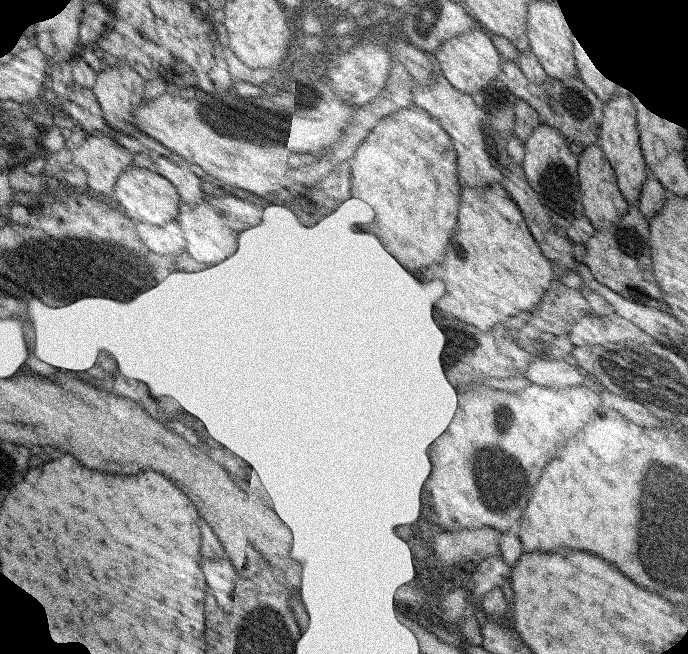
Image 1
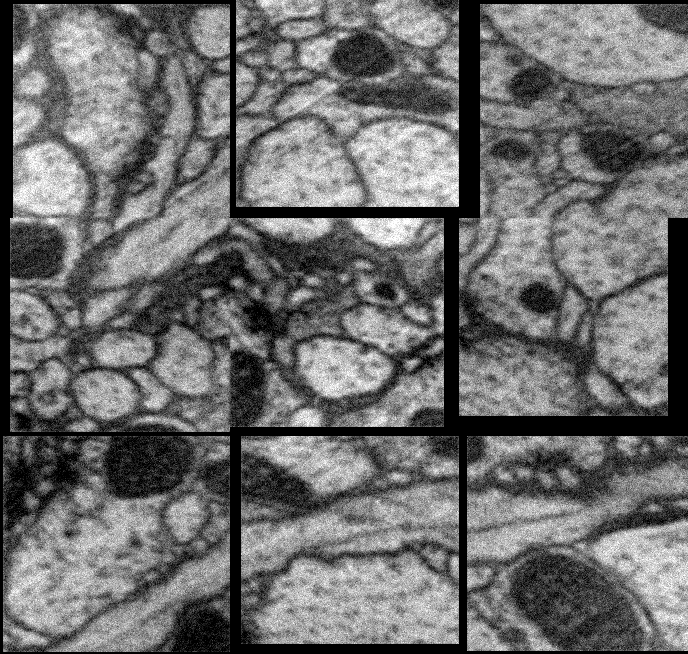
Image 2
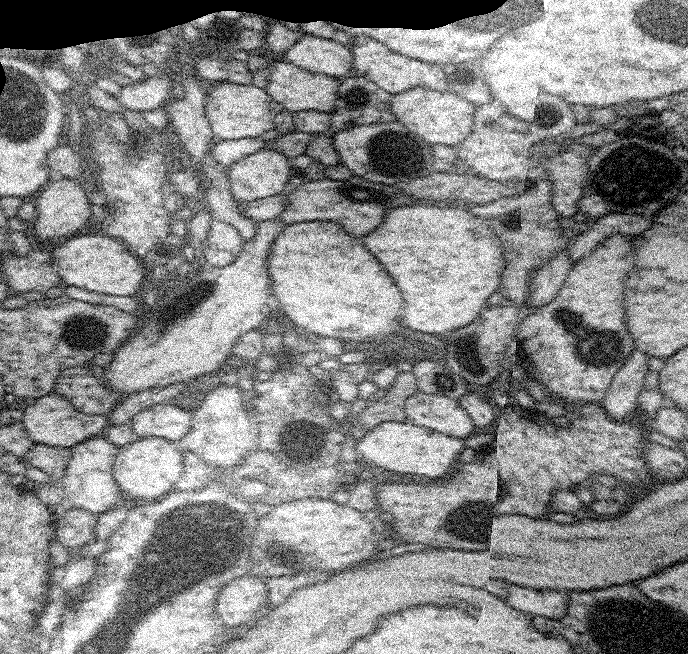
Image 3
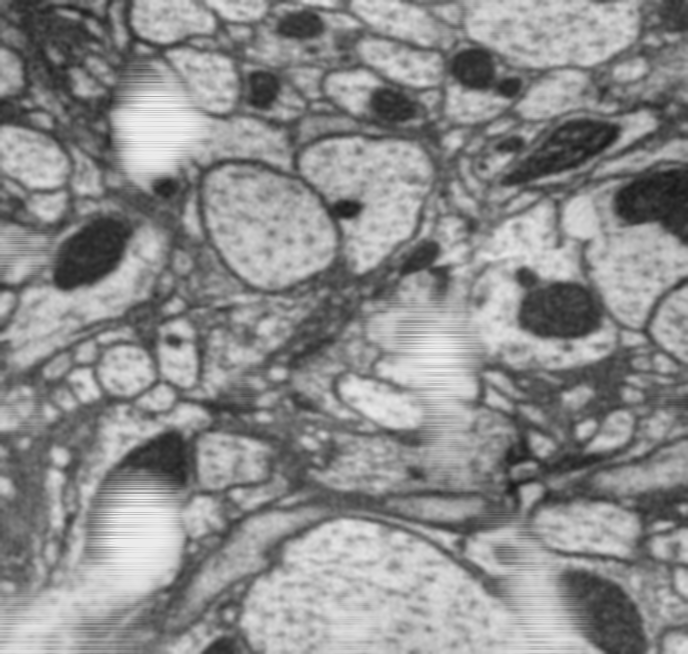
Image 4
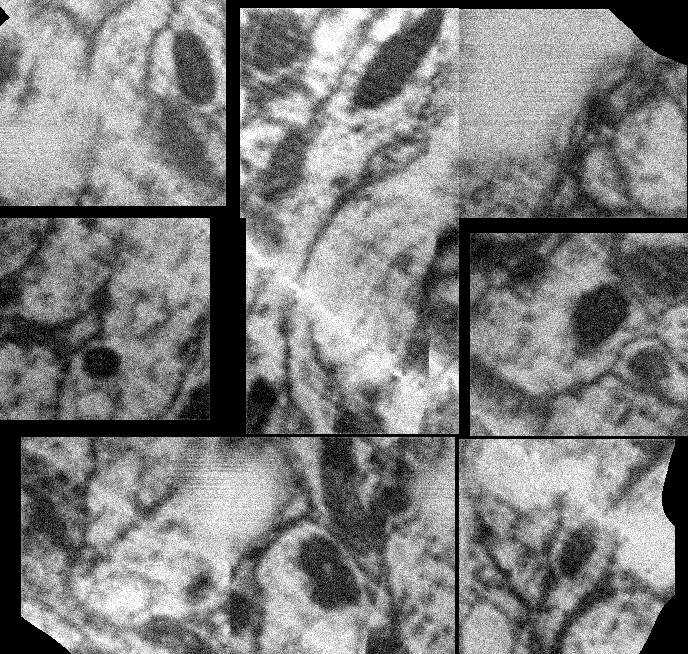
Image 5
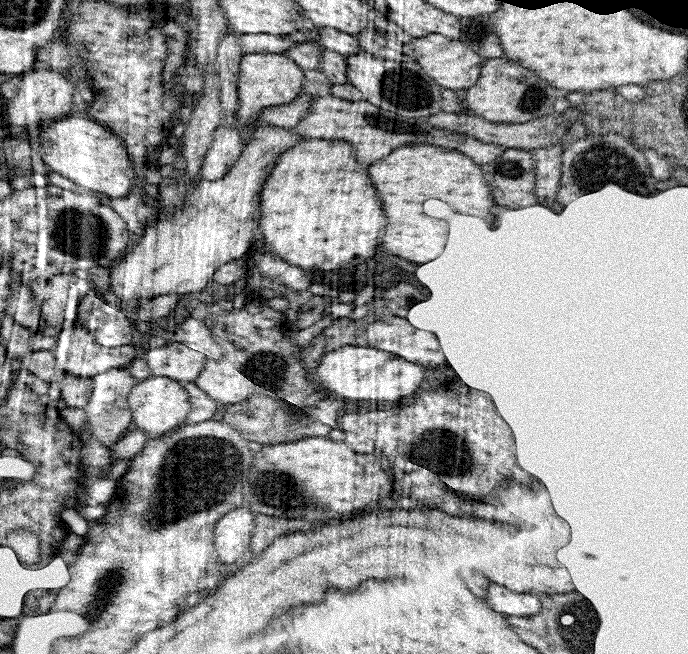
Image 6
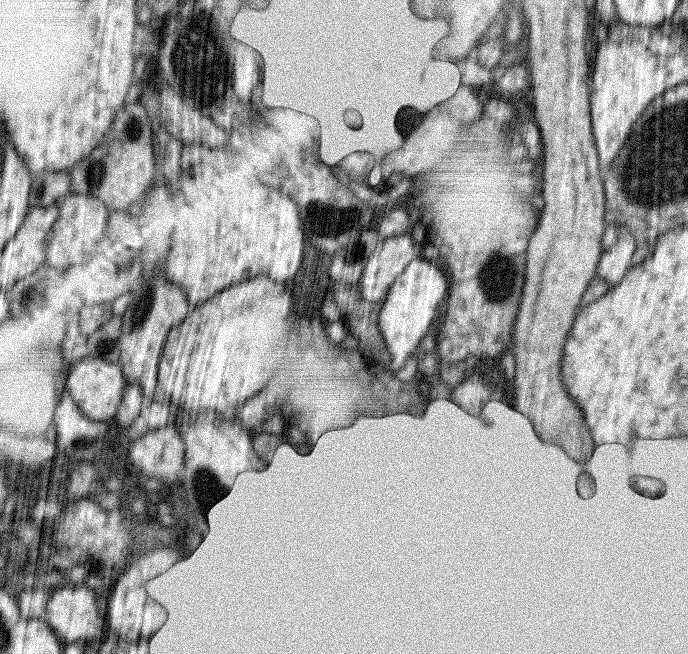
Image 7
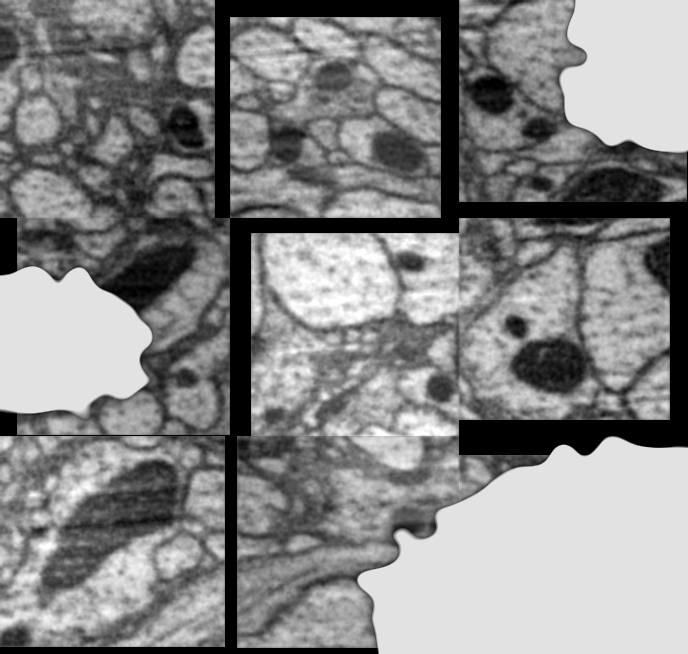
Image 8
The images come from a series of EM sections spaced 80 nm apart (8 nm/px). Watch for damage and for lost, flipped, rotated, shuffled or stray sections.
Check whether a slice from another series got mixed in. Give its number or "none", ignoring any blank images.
5

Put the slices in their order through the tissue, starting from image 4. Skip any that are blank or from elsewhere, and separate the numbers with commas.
4, 8, 1, 7, 3, 6, 2

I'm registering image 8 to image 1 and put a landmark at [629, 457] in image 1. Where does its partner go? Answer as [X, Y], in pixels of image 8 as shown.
[635, 267]

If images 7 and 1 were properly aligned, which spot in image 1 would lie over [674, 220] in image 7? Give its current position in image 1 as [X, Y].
[216, 652]

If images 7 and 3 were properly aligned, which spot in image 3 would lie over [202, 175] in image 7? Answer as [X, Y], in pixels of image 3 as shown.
[514, 231]

